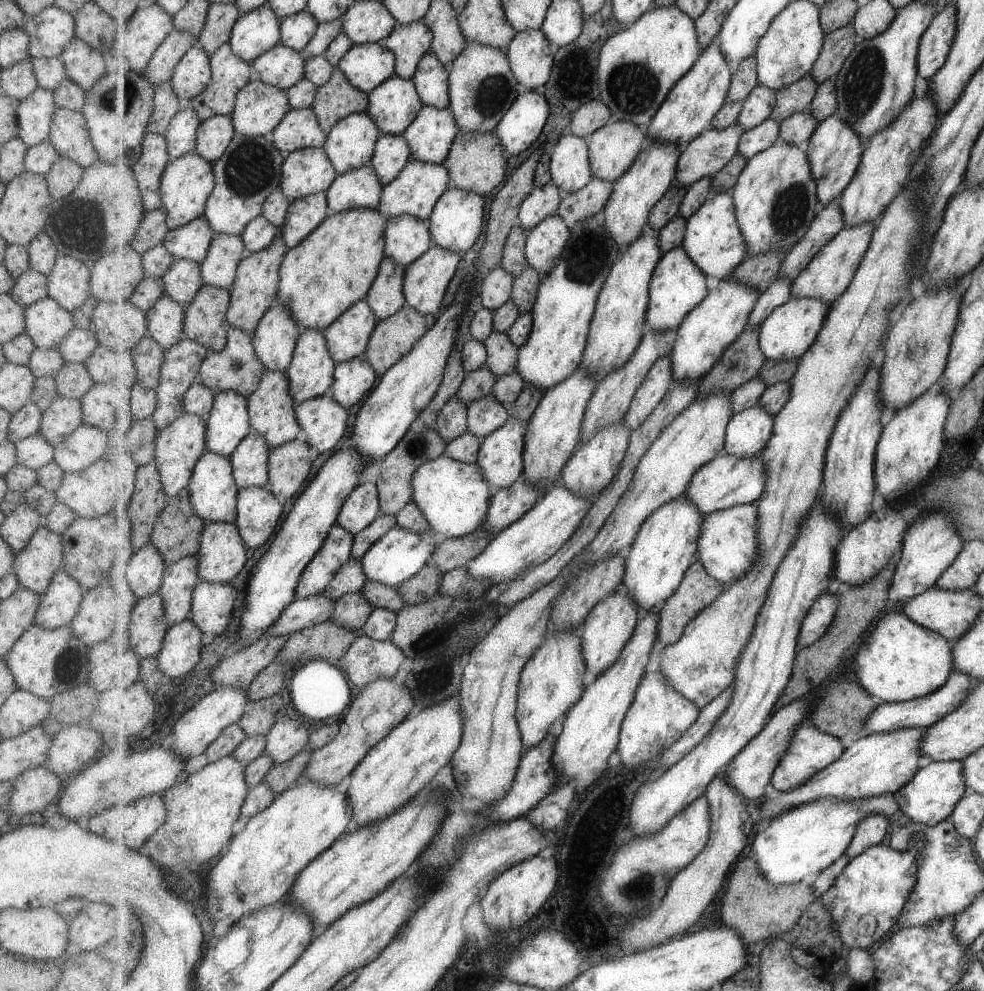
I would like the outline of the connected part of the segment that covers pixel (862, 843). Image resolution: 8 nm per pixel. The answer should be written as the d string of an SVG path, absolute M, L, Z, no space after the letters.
M869 815L858 825L855 838L846 854L856 859L869 847L881 844L887 834L889 834L889 820L883 815Z

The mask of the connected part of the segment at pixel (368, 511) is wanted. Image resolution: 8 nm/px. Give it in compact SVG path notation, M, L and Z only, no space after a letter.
M376 482L360 484L340 510L337 524L356 535L366 529L380 512L380 492Z

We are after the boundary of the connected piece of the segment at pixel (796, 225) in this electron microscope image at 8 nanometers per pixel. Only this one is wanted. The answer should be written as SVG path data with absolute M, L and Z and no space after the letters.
M809 111L786 118L780 124L780 137L775 144L748 161L740 174L732 193L738 225L751 255L772 251L788 254L810 231L812 222L823 210L804 147L819 125Z

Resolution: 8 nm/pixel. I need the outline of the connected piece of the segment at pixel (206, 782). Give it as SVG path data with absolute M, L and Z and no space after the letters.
M233 755L223 757L213 764L207 764L200 771L191 773L185 782L168 788L163 792L164 803L168 808L167 822L146 842L145 853L165 870L181 864L191 864L193 868L217 858L225 846L229 846L234 837L234 824L239 820L244 802L248 798L250 786L246 780L246 764L238 761Z

